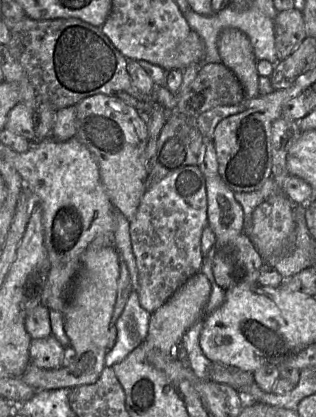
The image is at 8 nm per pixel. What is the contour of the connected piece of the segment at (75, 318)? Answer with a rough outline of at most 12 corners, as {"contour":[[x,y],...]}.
{"contour":[[85,251],[63,312],[76,356],[19,377],[35,390],[93,384],[106,367],[119,254]]}

